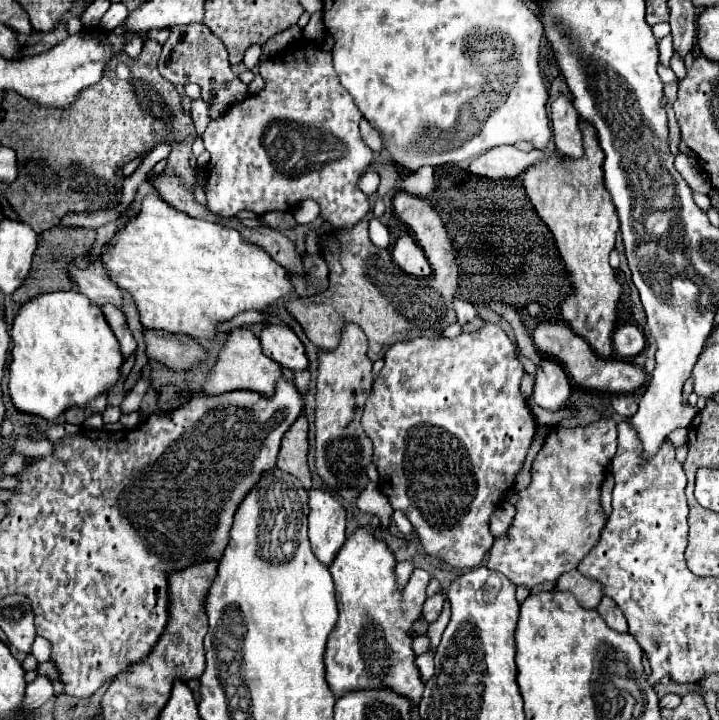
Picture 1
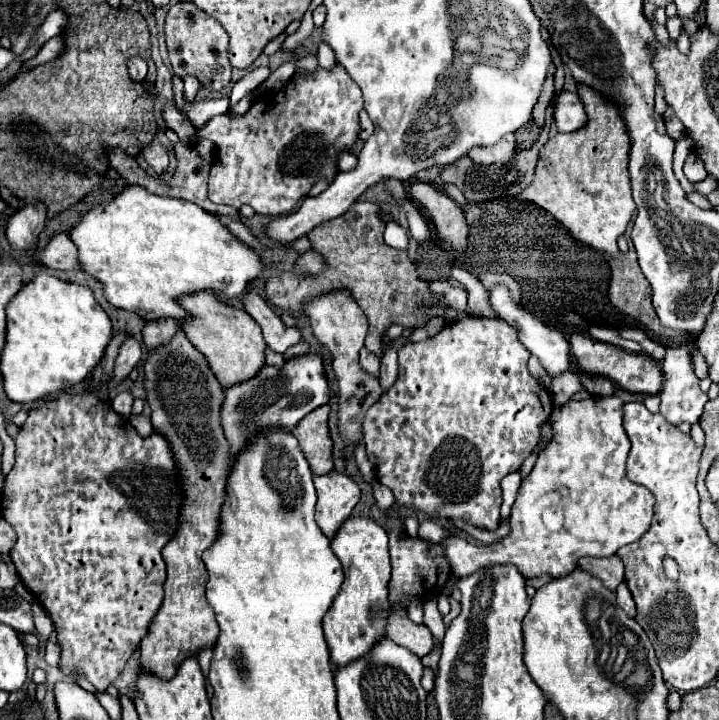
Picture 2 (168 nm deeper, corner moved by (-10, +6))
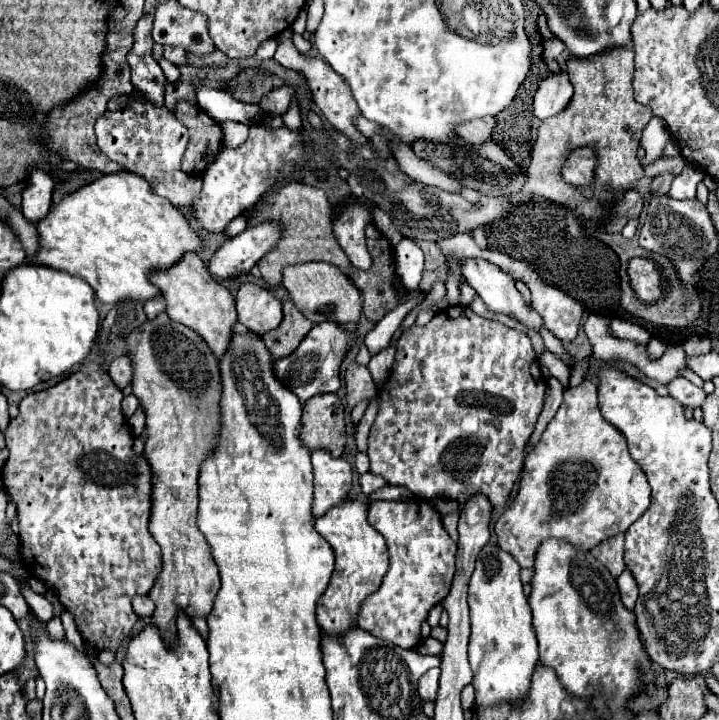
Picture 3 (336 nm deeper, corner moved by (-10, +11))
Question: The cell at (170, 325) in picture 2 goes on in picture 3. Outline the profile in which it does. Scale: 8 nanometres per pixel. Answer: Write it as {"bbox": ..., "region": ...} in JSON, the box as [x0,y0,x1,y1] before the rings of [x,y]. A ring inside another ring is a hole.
{"bbox":[144,296,166,318],"region":[[[156,296],[156,298],[144,302],[144,312],[146,312],[148,318],[154,318],[154,316],[158,316],[158,314],[164,312],[164,310],[166,310],[166,304],[164,304],[162,296]]]}

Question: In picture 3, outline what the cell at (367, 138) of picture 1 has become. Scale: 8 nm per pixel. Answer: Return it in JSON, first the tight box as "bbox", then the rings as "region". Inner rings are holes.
{"bbox":[274,28,366,144],"region":[[[288,28],[286,32],[280,34],[280,44],[278,44],[278,50],[276,50],[276,54],[274,54],[276,62],[280,62],[284,68],[296,70],[298,74],[304,76],[304,80],[306,80],[306,84],[308,84],[312,96],[314,96],[316,106],[320,108],[320,112],[324,114],[324,118],[326,118],[326,122],[328,122],[330,126],[334,126],[336,130],[344,132],[344,134],[350,136],[354,142],[364,144],[366,138],[360,136],[360,134],[356,132],[354,124],[352,124],[354,116],[358,116],[360,112],[358,112],[358,104],[356,104],[356,100],[354,100],[354,96],[352,96],[352,92],[350,92],[350,86],[348,86],[346,80],[344,80],[340,74],[336,74],[334,68],[330,68],[330,64],[326,64],[324,60],[314,58],[314,56],[304,56],[304,54],[300,54],[300,52],[294,48],[294,44],[292,44],[292,34],[294,34],[292,28]]]}

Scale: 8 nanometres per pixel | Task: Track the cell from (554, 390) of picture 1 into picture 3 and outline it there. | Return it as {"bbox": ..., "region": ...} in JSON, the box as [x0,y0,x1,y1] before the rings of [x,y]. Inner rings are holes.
{"bbox":[460,258,542,332],"region":[[[462,258],[460,272],[464,282],[476,290],[476,294],[492,312],[512,314],[520,320],[520,324],[538,332],[542,318],[524,304],[520,292],[514,286],[514,280],[510,280],[508,274],[494,268],[494,264],[482,258]]]}

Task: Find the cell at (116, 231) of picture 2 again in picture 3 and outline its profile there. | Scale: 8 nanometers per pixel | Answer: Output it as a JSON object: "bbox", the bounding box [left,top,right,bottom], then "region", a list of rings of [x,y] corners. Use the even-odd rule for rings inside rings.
{"bbox":[26,170,200,304],"region":[[[128,170],[104,174],[66,194],[36,224],[36,230],[40,248],[26,260],[84,278],[96,298],[106,304],[122,298],[146,302],[158,296],[160,292],[148,282],[148,274],[170,268],[186,252],[198,252],[200,246],[198,236],[178,208],[156,196],[142,176]]]}

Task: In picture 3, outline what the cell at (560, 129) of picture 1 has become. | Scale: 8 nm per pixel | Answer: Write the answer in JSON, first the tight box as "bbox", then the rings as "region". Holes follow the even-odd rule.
{"bbox":[534,72,572,120],"region":[[[548,72],[546,78],[538,82],[538,90],[534,94],[534,116],[544,120],[558,112],[562,112],[570,98],[572,98],[572,84],[568,80],[568,74],[562,72]]]}

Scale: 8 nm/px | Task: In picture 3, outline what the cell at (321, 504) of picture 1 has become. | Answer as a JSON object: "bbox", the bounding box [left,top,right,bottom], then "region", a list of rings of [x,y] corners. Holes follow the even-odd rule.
{"bbox":[312,450,352,518],"region":[[[312,450],[314,466],[314,518],[322,516],[328,508],[346,500],[352,488],[352,468],[346,458],[334,458],[328,450]]]}

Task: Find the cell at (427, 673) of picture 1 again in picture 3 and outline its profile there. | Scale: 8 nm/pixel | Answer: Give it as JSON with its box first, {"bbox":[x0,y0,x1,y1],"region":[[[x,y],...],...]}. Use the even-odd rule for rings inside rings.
{"bbox":[418,668,440,702],"region":[[[430,668],[418,684],[418,694],[422,702],[434,702],[438,694],[438,682],[440,682],[440,668]]]}

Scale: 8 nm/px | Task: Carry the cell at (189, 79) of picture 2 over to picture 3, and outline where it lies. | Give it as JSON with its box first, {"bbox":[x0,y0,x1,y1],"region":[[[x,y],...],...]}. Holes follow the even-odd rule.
{"bbox":[164,46,186,64],"region":[[[164,46],[164,56],[166,56],[170,62],[184,64],[184,60],[186,60],[186,50],[180,48],[180,46]]]}

